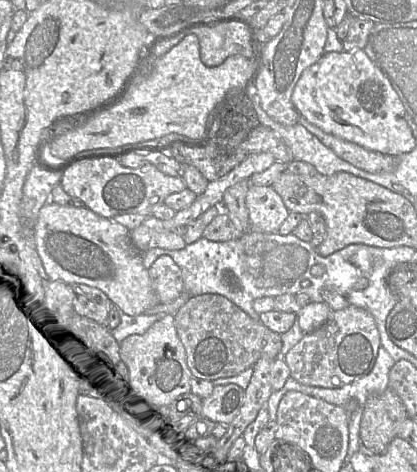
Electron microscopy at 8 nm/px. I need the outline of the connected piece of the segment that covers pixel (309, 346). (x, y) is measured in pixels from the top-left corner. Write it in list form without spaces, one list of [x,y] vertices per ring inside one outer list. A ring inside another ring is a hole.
[[[354,305],[333,311],[318,329],[305,334],[285,355],[290,376],[301,384],[338,388],[366,376],[376,361],[380,336],[374,317]]]

